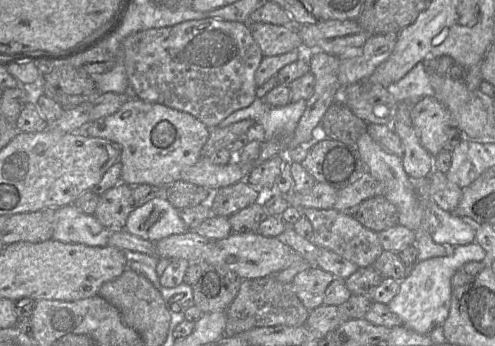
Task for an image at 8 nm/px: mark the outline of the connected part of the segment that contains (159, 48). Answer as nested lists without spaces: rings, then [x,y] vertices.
[[[205,18],[141,30],[123,40],[123,51],[129,91],[133,97],[187,112],[207,127],[217,126],[231,113],[249,106],[257,98],[255,72],[263,54],[246,22]]]

